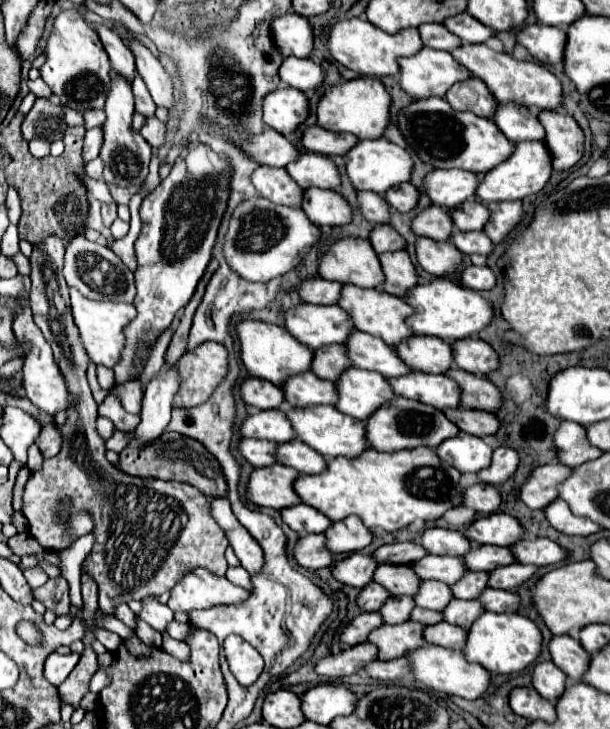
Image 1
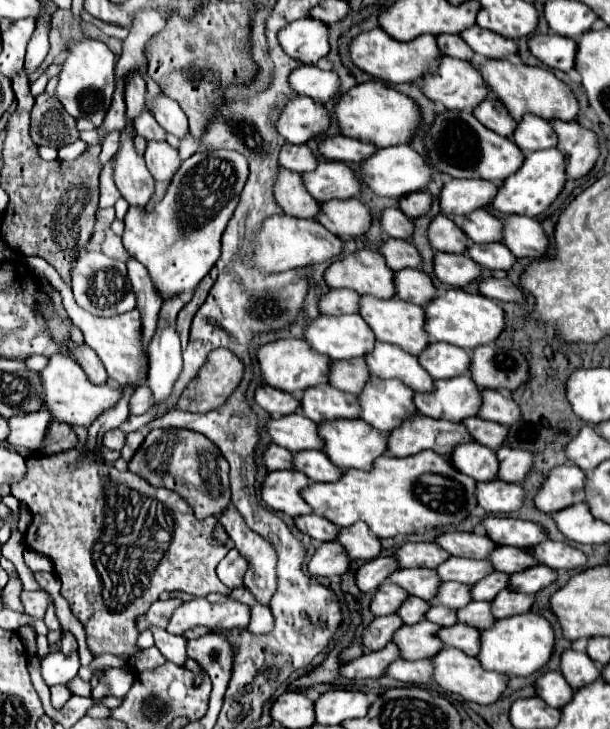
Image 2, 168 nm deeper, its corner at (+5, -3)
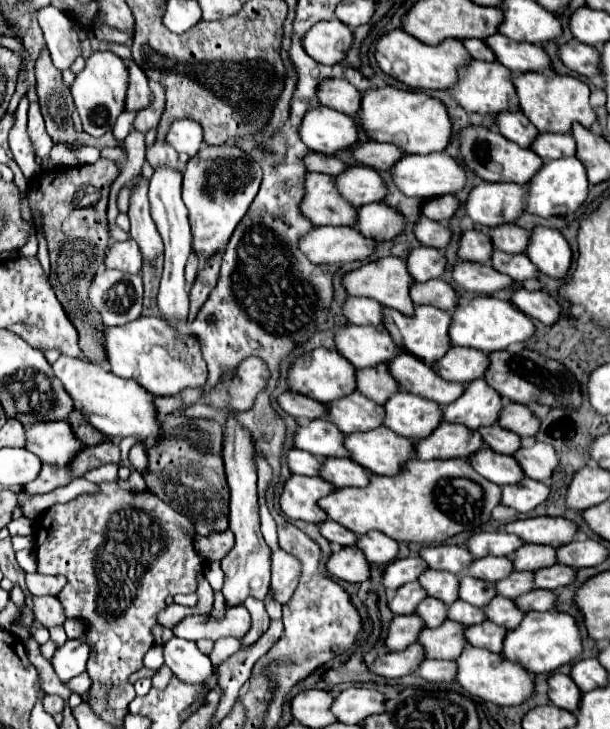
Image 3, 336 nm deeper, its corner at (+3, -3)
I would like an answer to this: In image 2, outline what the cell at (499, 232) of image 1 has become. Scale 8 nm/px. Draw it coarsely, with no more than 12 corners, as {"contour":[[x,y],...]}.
{"contour":[[507,215],[503,243],[515,257],[539,259],[547,237],[537,219]]}

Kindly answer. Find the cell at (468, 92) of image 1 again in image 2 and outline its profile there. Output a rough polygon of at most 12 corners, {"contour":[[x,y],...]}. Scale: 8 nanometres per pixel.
{"contour":[[485,97],[473,115],[491,131],[509,137],[515,119],[497,101]]}

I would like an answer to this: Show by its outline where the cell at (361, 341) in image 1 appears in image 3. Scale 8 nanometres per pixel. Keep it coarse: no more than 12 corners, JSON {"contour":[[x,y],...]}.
{"contour":[[411,353],[389,363],[403,391],[447,405],[463,395]]}

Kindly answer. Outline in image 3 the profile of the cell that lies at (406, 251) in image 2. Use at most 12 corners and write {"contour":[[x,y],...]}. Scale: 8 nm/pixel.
{"contour":[[417,247],[407,269],[419,283],[439,279],[447,265],[439,249]]}

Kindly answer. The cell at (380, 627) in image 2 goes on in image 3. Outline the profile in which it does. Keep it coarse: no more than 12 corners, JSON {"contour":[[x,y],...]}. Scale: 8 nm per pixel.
{"contour":[[397,615],[389,627],[385,645],[403,651],[425,623],[419,615]]}

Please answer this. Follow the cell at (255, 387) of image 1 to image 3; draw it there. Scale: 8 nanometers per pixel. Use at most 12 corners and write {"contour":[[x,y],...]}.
{"contour":[[287,391],[279,399],[295,419],[323,419],[327,405]]}

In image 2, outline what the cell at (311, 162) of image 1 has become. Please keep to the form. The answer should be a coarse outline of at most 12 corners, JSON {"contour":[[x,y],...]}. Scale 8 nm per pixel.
{"contour":[[341,161],[301,173],[317,201],[359,195],[361,181]]}

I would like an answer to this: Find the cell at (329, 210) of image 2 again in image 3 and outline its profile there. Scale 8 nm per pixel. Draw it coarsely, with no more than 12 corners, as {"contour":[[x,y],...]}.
{"contour":[[387,203],[357,209],[357,229],[375,241],[405,231],[405,217]]}

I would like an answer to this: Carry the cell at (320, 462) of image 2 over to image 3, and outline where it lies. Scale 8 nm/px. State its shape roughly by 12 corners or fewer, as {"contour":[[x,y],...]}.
{"contour":[[323,459],[321,477],[335,487],[365,487],[371,473],[353,459]]}

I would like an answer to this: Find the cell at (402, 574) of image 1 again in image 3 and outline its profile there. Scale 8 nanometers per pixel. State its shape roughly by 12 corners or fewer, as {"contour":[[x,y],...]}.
{"contour":[[427,569],[419,583],[443,603],[459,599],[459,577]]}

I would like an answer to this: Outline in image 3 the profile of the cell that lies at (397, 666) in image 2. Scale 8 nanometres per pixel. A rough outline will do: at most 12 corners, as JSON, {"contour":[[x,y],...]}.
{"contour":[[425,659],[415,671],[433,683],[453,683],[455,661]]}

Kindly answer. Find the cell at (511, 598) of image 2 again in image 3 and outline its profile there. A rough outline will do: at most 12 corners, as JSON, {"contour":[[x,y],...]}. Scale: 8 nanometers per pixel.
{"contour":[[533,589],[515,599],[525,613],[553,611],[557,595]]}

